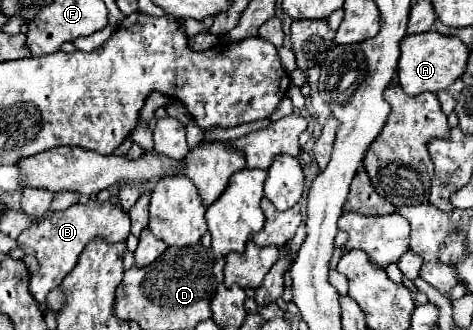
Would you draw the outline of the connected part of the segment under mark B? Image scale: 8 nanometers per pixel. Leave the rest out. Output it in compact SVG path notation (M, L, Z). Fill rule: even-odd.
M111 202L73 204L67 210L51 212L51 216L47 216L43 222L33 224L27 230L23 230L21 236L17 238L17 242L21 246L25 246L25 248L31 248L33 254L37 256L37 260L39 260L39 274L33 274L31 276L31 284L29 284L29 290L35 296L35 300L45 304L47 294L53 288L57 288L63 282L63 278L73 270L81 250L93 238L105 238L107 244L117 244L117 242L125 242L127 240L129 230L131 230L129 214L119 210Z

